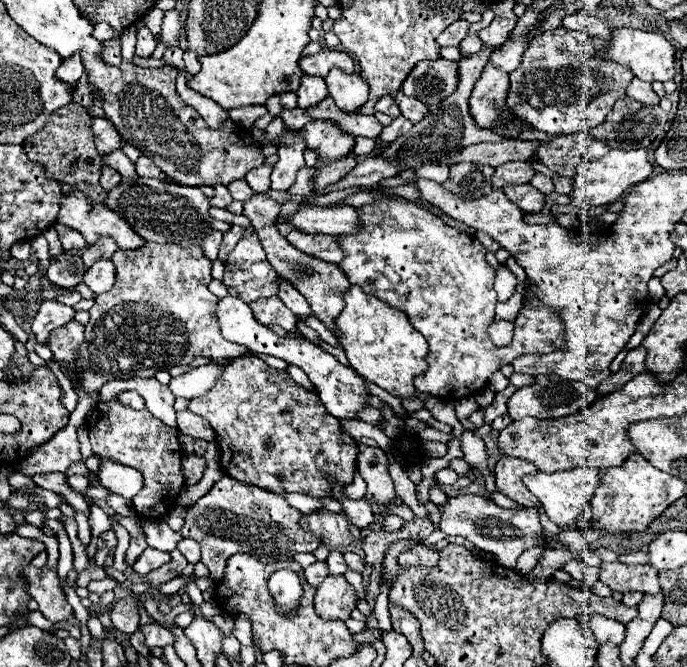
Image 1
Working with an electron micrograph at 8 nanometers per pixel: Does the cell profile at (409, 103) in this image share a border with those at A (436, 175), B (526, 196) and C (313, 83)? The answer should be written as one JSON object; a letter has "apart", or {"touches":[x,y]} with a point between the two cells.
{"A":"apart","B":"apart","C":"apart"}

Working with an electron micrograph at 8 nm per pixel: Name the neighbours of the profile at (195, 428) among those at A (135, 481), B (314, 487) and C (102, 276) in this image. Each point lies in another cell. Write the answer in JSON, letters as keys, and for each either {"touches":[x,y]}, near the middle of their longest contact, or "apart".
{"A":"apart","B":{"touches":[205,419]},"C":"apart"}

